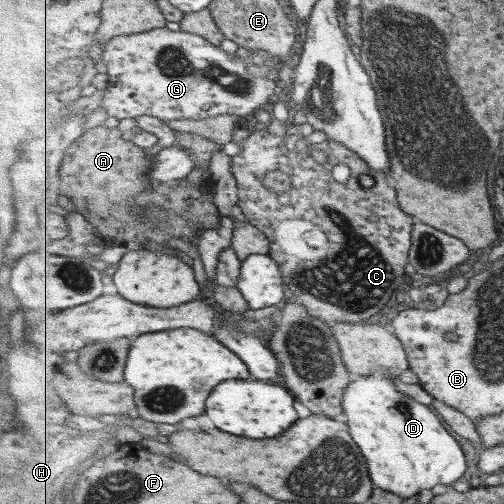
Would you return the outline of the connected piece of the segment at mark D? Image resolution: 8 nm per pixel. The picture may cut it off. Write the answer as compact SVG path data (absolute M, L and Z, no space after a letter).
M382 373L359 376L345 389L342 406L346 424L361 446L375 484L399 496L411 498L439 484L451 486L467 472L461 444L445 430L431 408L397 390L397 377Z

